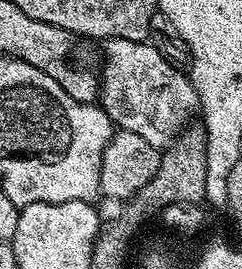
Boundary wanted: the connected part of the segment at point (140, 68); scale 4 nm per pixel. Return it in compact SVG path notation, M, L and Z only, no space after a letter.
M104 40L99 74L99 105L108 113L110 121L122 131L139 133L143 141L149 141L159 149L169 148L177 136L190 126L192 119L189 118L198 114L199 100L193 80L182 68L174 67L165 60L152 42Z

